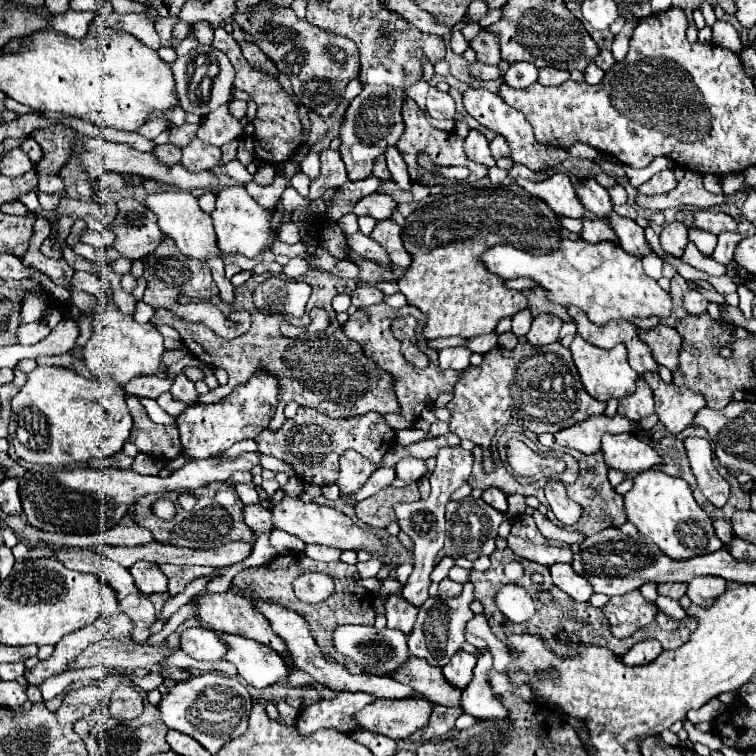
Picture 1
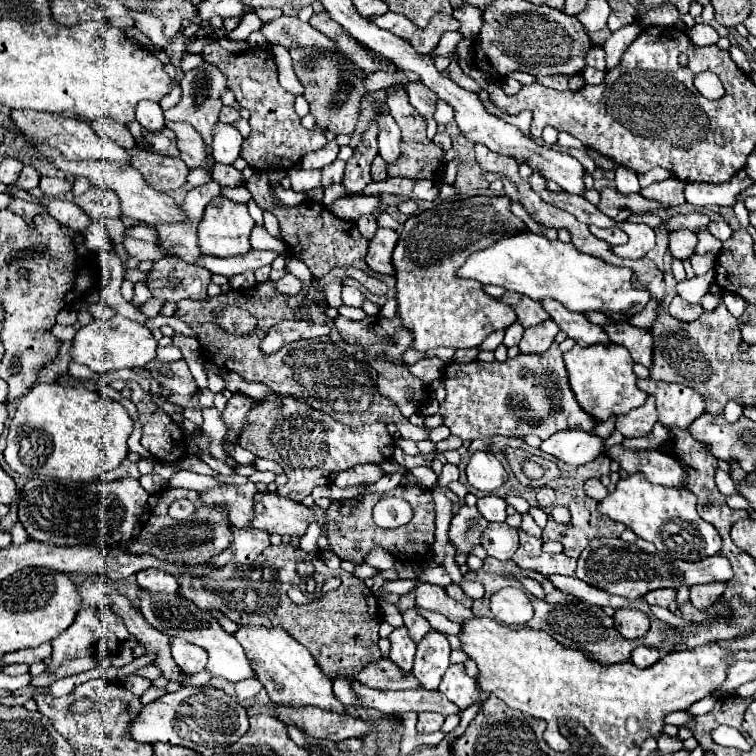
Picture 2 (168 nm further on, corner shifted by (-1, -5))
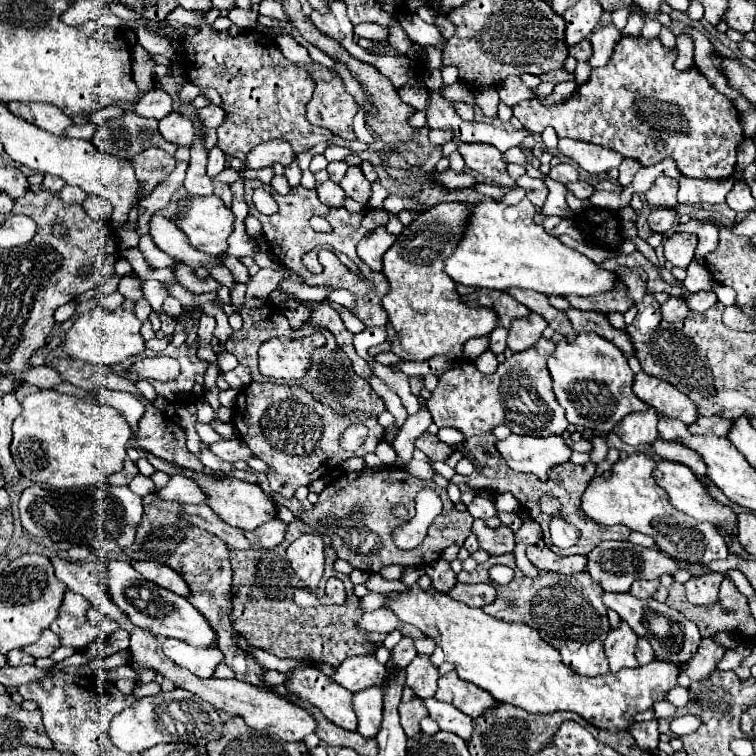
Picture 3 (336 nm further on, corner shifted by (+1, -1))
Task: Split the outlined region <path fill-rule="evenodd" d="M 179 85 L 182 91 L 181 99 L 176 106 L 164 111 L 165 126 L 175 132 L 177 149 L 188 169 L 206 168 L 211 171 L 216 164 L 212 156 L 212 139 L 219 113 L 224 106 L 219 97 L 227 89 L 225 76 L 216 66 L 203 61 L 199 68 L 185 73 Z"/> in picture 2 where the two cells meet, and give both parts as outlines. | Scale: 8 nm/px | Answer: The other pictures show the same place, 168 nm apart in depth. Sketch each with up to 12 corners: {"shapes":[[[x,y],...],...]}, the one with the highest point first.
{"shapes":[[[203,61],[185,73],[181,99],[164,119],[188,122],[207,152],[205,168],[216,164],[212,139],[225,76]],[[164,119],[188,169],[204,168],[199,132],[185,121]]]}

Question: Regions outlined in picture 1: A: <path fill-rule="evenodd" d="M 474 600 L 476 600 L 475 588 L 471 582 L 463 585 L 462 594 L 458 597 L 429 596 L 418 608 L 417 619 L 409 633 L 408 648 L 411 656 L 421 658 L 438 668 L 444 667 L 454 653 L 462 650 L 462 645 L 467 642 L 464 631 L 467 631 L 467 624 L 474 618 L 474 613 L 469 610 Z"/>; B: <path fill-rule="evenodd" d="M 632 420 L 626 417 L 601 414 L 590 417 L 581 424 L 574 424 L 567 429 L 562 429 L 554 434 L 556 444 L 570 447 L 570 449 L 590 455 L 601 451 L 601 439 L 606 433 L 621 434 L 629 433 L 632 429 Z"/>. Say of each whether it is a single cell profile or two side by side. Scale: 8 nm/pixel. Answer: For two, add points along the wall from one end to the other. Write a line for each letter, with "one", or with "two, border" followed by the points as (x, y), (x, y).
A: one
B: one

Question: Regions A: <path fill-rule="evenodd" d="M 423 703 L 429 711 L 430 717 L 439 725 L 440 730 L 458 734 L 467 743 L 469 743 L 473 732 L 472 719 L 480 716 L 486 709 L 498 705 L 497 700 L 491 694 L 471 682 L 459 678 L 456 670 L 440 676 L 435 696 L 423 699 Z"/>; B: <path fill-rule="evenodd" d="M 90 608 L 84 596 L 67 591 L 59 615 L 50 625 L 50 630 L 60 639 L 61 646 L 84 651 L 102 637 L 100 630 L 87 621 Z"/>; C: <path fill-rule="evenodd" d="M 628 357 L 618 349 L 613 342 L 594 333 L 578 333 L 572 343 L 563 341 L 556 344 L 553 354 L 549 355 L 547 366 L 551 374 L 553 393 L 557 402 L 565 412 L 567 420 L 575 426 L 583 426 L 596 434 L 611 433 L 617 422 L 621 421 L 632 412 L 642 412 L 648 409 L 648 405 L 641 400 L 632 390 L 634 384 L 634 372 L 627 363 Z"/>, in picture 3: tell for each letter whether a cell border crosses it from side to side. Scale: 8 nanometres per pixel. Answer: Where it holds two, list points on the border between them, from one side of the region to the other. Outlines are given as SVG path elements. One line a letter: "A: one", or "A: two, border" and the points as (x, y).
A: two, border (433, 697), (450, 703), (472, 718)
B: one
C: one

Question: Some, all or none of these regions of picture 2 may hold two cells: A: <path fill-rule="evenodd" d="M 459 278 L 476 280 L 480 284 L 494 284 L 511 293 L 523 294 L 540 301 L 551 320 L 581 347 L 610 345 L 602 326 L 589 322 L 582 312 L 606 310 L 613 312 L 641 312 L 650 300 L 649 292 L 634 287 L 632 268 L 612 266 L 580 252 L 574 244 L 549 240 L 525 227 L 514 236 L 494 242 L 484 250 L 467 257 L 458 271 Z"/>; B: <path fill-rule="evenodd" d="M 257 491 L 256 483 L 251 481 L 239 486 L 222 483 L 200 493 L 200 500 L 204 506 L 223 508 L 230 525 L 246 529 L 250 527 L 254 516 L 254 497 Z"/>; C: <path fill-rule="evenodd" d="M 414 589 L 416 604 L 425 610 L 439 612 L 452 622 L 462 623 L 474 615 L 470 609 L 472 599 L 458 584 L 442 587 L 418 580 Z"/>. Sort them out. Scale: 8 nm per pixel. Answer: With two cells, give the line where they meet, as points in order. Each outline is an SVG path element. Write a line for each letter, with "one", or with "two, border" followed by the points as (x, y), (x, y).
A: two, border (540, 301), (548, 297), (558, 301), (571, 311), (581, 313)
B: one
C: two, border (444, 587), (443, 589), (448, 595), (469, 607)

